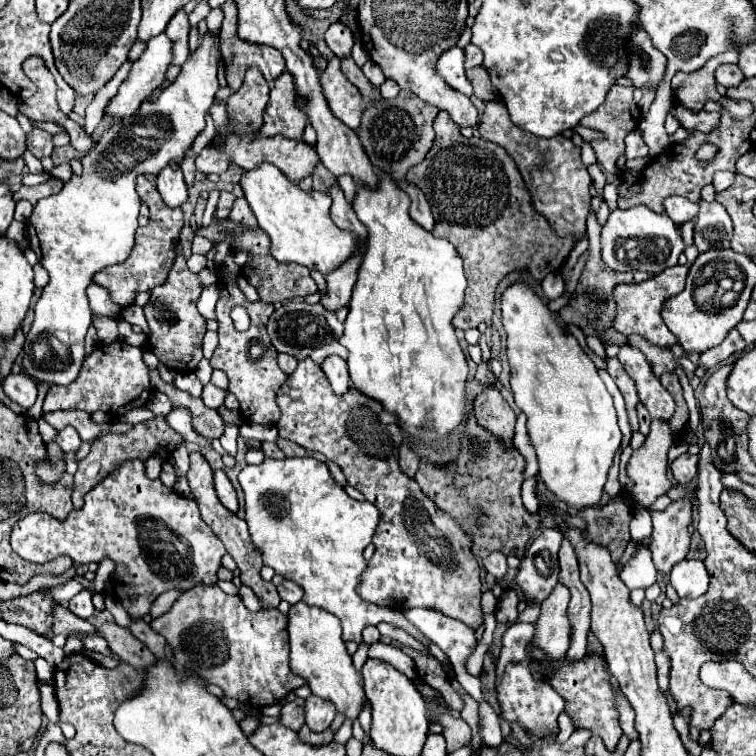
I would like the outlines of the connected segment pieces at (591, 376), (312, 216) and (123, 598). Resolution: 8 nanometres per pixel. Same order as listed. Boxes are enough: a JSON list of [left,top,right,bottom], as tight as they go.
[[502,283,622,515],[240,163,356,275],[10,461,226,619]]

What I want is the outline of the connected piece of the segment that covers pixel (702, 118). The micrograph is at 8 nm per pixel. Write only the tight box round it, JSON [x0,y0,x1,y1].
[670,105,720,133]

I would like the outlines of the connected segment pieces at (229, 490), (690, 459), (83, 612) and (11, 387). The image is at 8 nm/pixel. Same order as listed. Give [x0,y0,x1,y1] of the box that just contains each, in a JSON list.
[[214,469,238,513],[670,453,698,485],[68,589,94,619],[2,373,36,409]]

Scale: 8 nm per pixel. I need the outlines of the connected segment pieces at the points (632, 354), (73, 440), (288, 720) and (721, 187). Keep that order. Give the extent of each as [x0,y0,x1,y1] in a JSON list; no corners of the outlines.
[[618,345,674,421],[56,427,82,453],[280,699,304,731],[712,171,735,192]]

